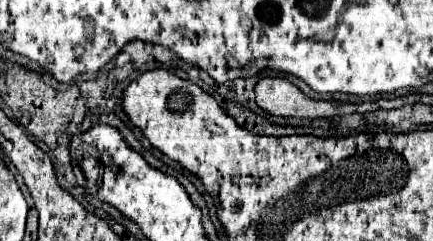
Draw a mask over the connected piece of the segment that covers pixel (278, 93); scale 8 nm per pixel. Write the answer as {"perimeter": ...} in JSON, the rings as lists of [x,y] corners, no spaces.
{"perimeter":[[[279,77],[259,79],[255,85],[255,101],[263,111],[274,116],[316,119],[338,114],[334,102],[309,99],[297,85]]]}

